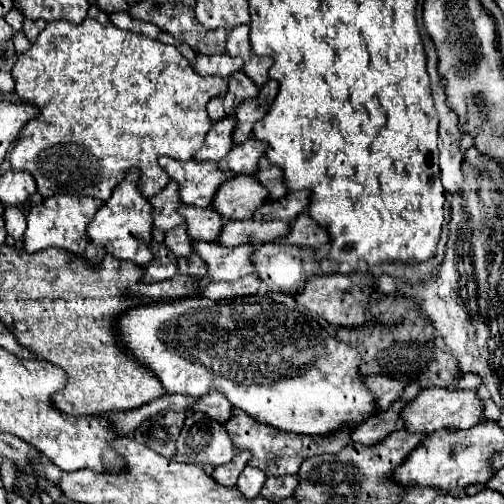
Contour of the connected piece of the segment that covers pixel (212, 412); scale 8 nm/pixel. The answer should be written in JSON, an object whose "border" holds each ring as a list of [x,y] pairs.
{"border":[[[219,391],[215,393],[207,393],[203,397],[199,397],[199,405],[195,405],[195,409],[191,411],[203,411],[209,417],[213,417],[219,423],[227,423],[233,417],[233,405],[229,403],[227,397],[223,397]]]}

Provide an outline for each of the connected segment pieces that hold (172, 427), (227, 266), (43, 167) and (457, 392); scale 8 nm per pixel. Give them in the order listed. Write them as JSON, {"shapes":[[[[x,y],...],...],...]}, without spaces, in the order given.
{"shapes":[[[[161,411],[145,419],[133,433],[133,439],[141,445],[147,445],[149,449],[157,451],[163,457],[173,457],[177,447],[177,437],[183,427],[187,413],[175,413],[175,411]]],[[[197,241],[195,253],[199,253],[199,257],[209,265],[207,277],[211,281],[239,281],[241,277],[253,273],[253,245],[223,247],[219,243]]],[[[85,19],[81,25],[71,25],[67,21],[53,21],[53,23],[47,23],[47,27],[43,29],[43,33],[39,33],[37,41],[31,43],[29,51],[17,55],[17,61],[15,61],[15,67],[13,67],[13,79],[15,79],[15,93],[25,101],[25,103],[31,103],[35,107],[39,107],[39,117],[35,117],[31,123],[27,123],[23,127],[23,131],[19,133],[19,139],[13,147],[13,155],[9,155],[11,159],[11,167],[15,171],[23,171],[27,169],[33,177],[35,177],[35,183],[37,183],[37,193],[43,195],[43,197],[51,197],[55,193],[75,193],[75,195],[85,195],[85,197],[97,197],[101,201],[107,201],[113,193],[113,189],[125,179],[127,171],[131,167],[135,169],[141,169],[143,171],[143,195],[145,197],[153,197],[157,195],[169,181],[171,177],[159,167],[157,159],[161,155],[167,155],[167,157],[173,157],[173,159],[193,159],[193,155],[199,151],[199,147],[203,147],[203,139],[205,135],[209,133],[209,129],[213,127],[213,121],[209,119],[207,115],[207,101],[213,97],[213,95],[223,95],[227,93],[227,81],[225,79],[219,79],[219,77],[203,77],[203,75],[197,75],[195,69],[189,65],[189,61],[171,45],[165,45],[161,41],[155,41],[155,39],[149,39],[145,35],[139,35],[139,33],[131,33],[131,31],[123,31],[119,27],[115,27],[113,23],[107,23],[107,25],[101,25],[97,23],[95,19]]],[[[427,387],[417,395],[417,399],[407,403],[401,417],[405,421],[405,427],[411,429],[411,433],[433,433],[439,429],[451,429],[451,431],[469,429],[479,423],[481,413],[483,413],[483,401],[475,389]]]]}

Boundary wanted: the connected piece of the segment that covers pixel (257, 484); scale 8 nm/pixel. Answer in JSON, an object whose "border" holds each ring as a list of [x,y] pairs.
{"border":[[[245,467],[245,471],[241,473],[237,485],[239,485],[239,489],[243,489],[243,493],[247,493],[247,497],[257,497],[263,483],[265,483],[265,479],[267,479],[267,475],[261,469]]]}

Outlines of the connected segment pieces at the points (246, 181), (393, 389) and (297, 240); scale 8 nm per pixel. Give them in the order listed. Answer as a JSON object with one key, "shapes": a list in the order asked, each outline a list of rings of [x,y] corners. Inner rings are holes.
{"shapes":[[[[237,175],[233,179],[229,179],[225,185],[219,187],[219,191],[215,193],[213,199],[213,207],[215,211],[219,211],[223,215],[223,219],[251,219],[255,209],[259,209],[265,201],[269,199],[267,189],[263,189],[263,185],[259,185],[257,177],[251,175]]],[[[377,373],[377,375],[369,377],[369,387],[377,395],[379,411],[383,411],[383,409],[389,409],[391,403],[401,397],[401,393],[405,389],[405,381],[399,381],[385,373]]],[[[301,213],[293,221],[291,231],[281,239],[281,243],[289,243],[289,245],[297,245],[297,247],[311,247],[311,249],[319,249],[327,241],[329,241],[327,229],[317,225],[309,217],[309,213]]]]}

